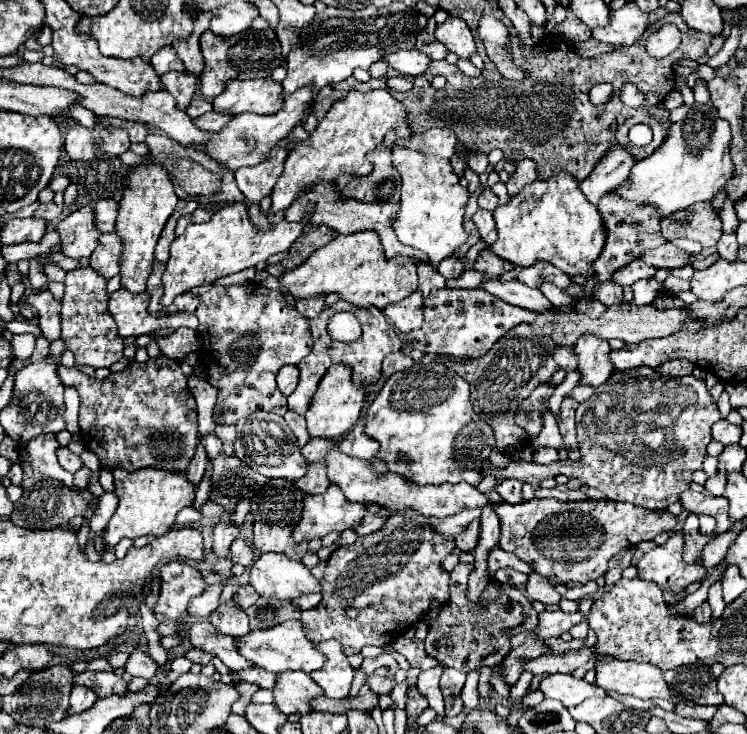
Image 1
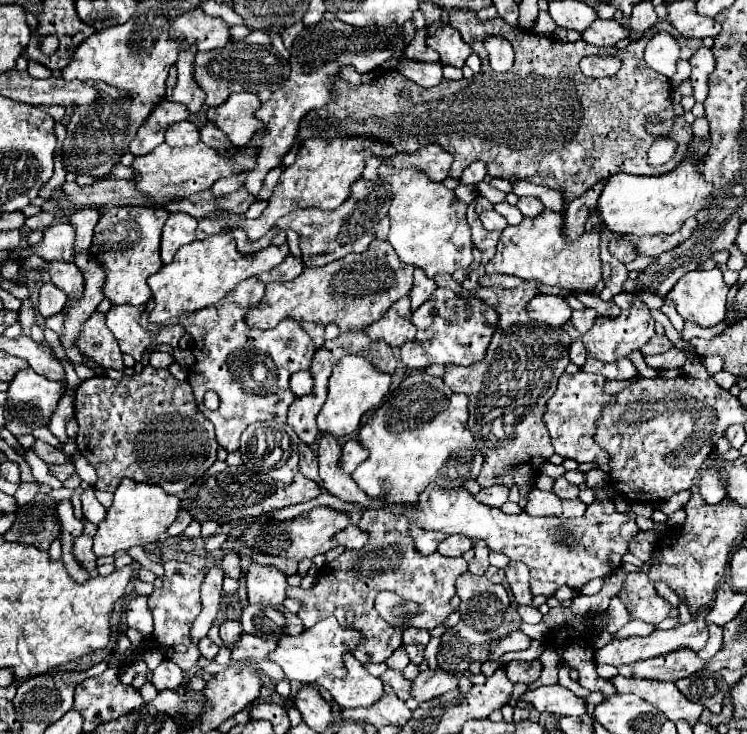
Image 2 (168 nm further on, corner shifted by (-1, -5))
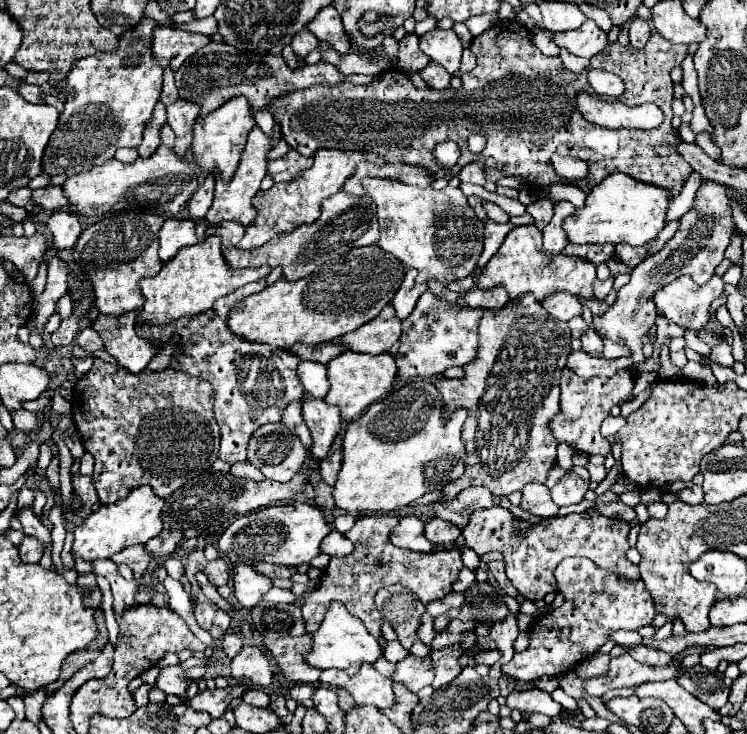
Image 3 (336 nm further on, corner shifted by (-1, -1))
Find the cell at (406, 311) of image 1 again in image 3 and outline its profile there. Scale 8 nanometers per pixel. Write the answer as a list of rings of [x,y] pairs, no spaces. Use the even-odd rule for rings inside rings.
[[[386,305],[386,309],[382,309],[378,317],[374,317],[352,333],[338,337],[338,343],[344,351],[378,355],[388,351],[400,339],[400,331],[400,321],[394,317],[394,309]]]

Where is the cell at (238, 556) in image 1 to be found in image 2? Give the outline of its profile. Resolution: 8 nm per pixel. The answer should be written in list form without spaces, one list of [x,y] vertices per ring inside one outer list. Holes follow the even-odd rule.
[[[226,553],[226,555],[222,557],[222,569],[224,569],[224,575],[234,577],[234,579],[240,579],[240,577],[242,577],[240,555],[238,555],[238,553]]]

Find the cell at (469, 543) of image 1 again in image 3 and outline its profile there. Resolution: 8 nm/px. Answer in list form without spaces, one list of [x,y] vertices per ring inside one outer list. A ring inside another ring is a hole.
[[[430,515],[430,517],[426,519],[424,535],[426,535],[428,541],[432,541],[434,545],[440,545],[440,543],[454,543],[460,533],[462,533],[462,531],[460,531],[456,525],[448,523],[448,521],[442,521],[442,519],[434,517],[434,515]]]

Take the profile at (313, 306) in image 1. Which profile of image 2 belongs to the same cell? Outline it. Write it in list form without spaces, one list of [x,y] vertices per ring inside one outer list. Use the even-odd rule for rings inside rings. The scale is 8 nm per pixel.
[[[304,321],[302,327],[304,327],[306,333],[314,339],[316,349],[318,349],[318,347],[324,343],[324,325],[322,325],[322,323],[308,323],[308,321]]]

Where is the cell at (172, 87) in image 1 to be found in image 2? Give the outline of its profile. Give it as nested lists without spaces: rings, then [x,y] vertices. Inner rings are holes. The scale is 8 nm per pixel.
[[[164,97],[158,105],[154,105],[150,117],[140,125],[136,139],[130,143],[130,153],[132,155],[150,153],[156,145],[164,141],[164,131],[176,121],[184,119],[190,119],[188,107],[184,103],[174,103]]]

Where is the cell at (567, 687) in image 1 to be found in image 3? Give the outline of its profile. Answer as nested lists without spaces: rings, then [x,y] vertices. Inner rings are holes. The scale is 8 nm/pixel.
[[[532,687],[526,691],[512,691],[506,697],[506,705],[522,713],[544,713],[550,717],[558,717],[562,711],[562,705],[556,703],[546,691],[538,687]]]

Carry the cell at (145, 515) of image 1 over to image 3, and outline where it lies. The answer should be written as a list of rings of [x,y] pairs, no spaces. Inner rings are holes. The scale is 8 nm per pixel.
[[[148,485],[132,489],[126,499],[114,505],[102,505],[98,511],[90,513],[90,517],[86,517],[82,525],[74,529],[72,555],[84,561],[96,561],[96,559],[110,559],[112,555],[120,553],[130,545],[144,545],[162,531],[160,519],[162,505],[164,501],[160,497],[154,497],[154,491],[150,491]]]

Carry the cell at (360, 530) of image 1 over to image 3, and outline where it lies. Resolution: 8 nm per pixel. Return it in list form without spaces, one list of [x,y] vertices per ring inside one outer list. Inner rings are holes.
[[[332,531],[320,545],[320,551],[330,555],[330,557],[344,557],[354,549],[354,543],[350,539],[346,539],[342,533]]]

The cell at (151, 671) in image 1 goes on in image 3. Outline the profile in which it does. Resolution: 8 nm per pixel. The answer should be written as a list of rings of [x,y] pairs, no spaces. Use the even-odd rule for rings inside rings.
[[[180,665],[176,667],[164,667],[158,681],[156,681],[156,687],[162,689],[166,695],[176,695],[176,697],[184,697],[186,695],[186,689],[188,689],[188,679],[186,679],[186,673]]]

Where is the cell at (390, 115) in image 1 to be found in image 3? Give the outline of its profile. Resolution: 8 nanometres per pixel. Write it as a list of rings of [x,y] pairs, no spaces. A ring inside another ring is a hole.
[[[320,149],[314,153],[314,165],[306,169],[300,177],[288,181],[288,183],[276,183],[268,191],[258,191],[254,195],[254,207],[258,211],[254,223],[246,227],[244,237],[238,243],[238,249],[254,249],[264,245],[266,241],[280,237],[282,233],[290,233],[296,227],[304,223],[312,223],[316,217],[320,217],[320,203],[338,193],[346,181],[354,173],[356,163],[366,161],[366,153],[346,153],[340,149]]]

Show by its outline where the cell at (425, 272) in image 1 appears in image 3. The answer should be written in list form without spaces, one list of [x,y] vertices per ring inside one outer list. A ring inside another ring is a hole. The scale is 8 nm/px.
[[[408,269],[406,275],[404,275],[404,281],[400,285],[400,289],[396,291],[394,299],[390,301],[390,305],[394,307],[398,319],[406,319],[410,315],[410,311],[414,309],[418,297],[428,289],[426,285],[418,285],[414,279],[416,279],[414,269]]]

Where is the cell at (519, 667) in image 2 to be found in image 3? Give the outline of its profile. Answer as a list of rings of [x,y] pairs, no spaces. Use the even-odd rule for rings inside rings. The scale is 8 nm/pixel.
[[[568,557],[556,567],[558,591],[564,597],[564,603],[542,615],[538,623],[530,625],[530,643],[524,651],[514,653],[512,661],[502,665],[502,671],[520,681],[536,681],[538,677],[550,675],[556,677],[560,673],[570,671],[576,663],[594,655],[610,637],[610,633],[618,629],[638,631],[652,623],[656,609],[650,601],[650,593],[642,581],[618,581],[614,573],[606,573],[606,569],[598,569],[590,559],[584,557]]]

